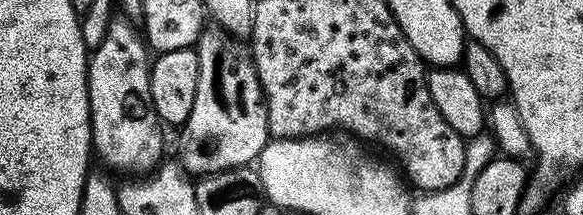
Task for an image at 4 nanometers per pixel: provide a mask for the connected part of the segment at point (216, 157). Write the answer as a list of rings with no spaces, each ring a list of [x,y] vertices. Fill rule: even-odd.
[[[208,25],[194,48],[198,57],[198,93],[194,93],[190,117],[179,128],[178,156],[180,166],[192,177],[255,164],[270,141],[264,90],[260,87],[256,66],[247,50],[239,51],[231,42],[221,28]]]

